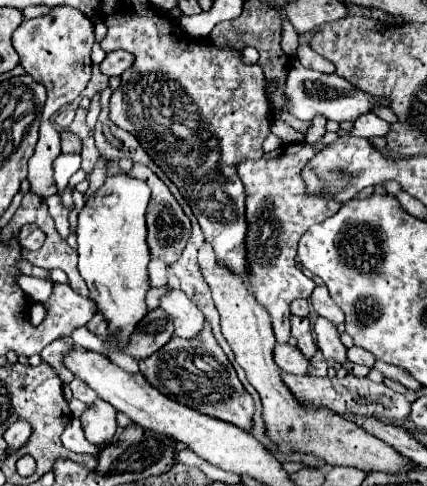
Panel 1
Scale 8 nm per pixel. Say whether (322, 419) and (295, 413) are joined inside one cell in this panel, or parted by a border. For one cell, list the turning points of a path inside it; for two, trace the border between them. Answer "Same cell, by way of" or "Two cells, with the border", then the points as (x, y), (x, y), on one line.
Same cell, by way of (307, 418)

